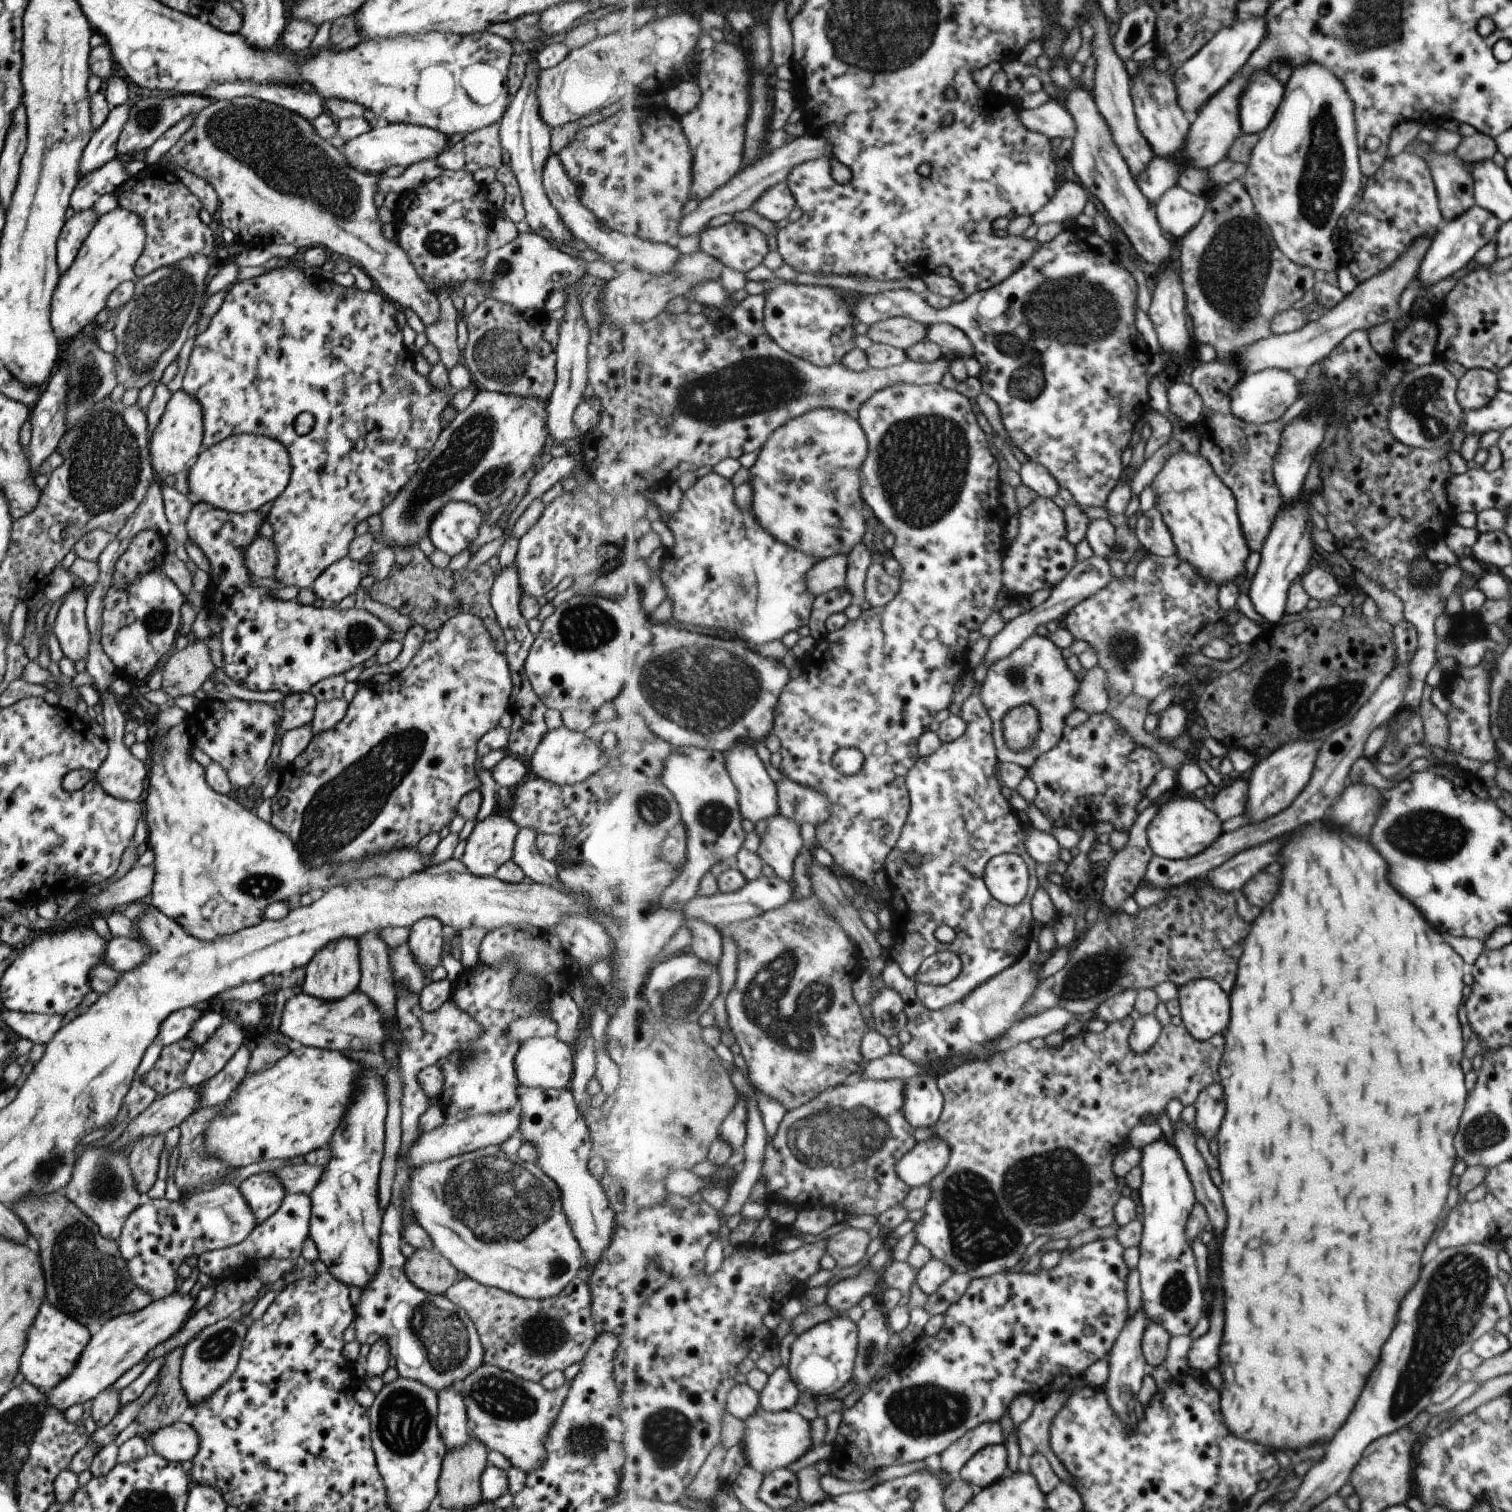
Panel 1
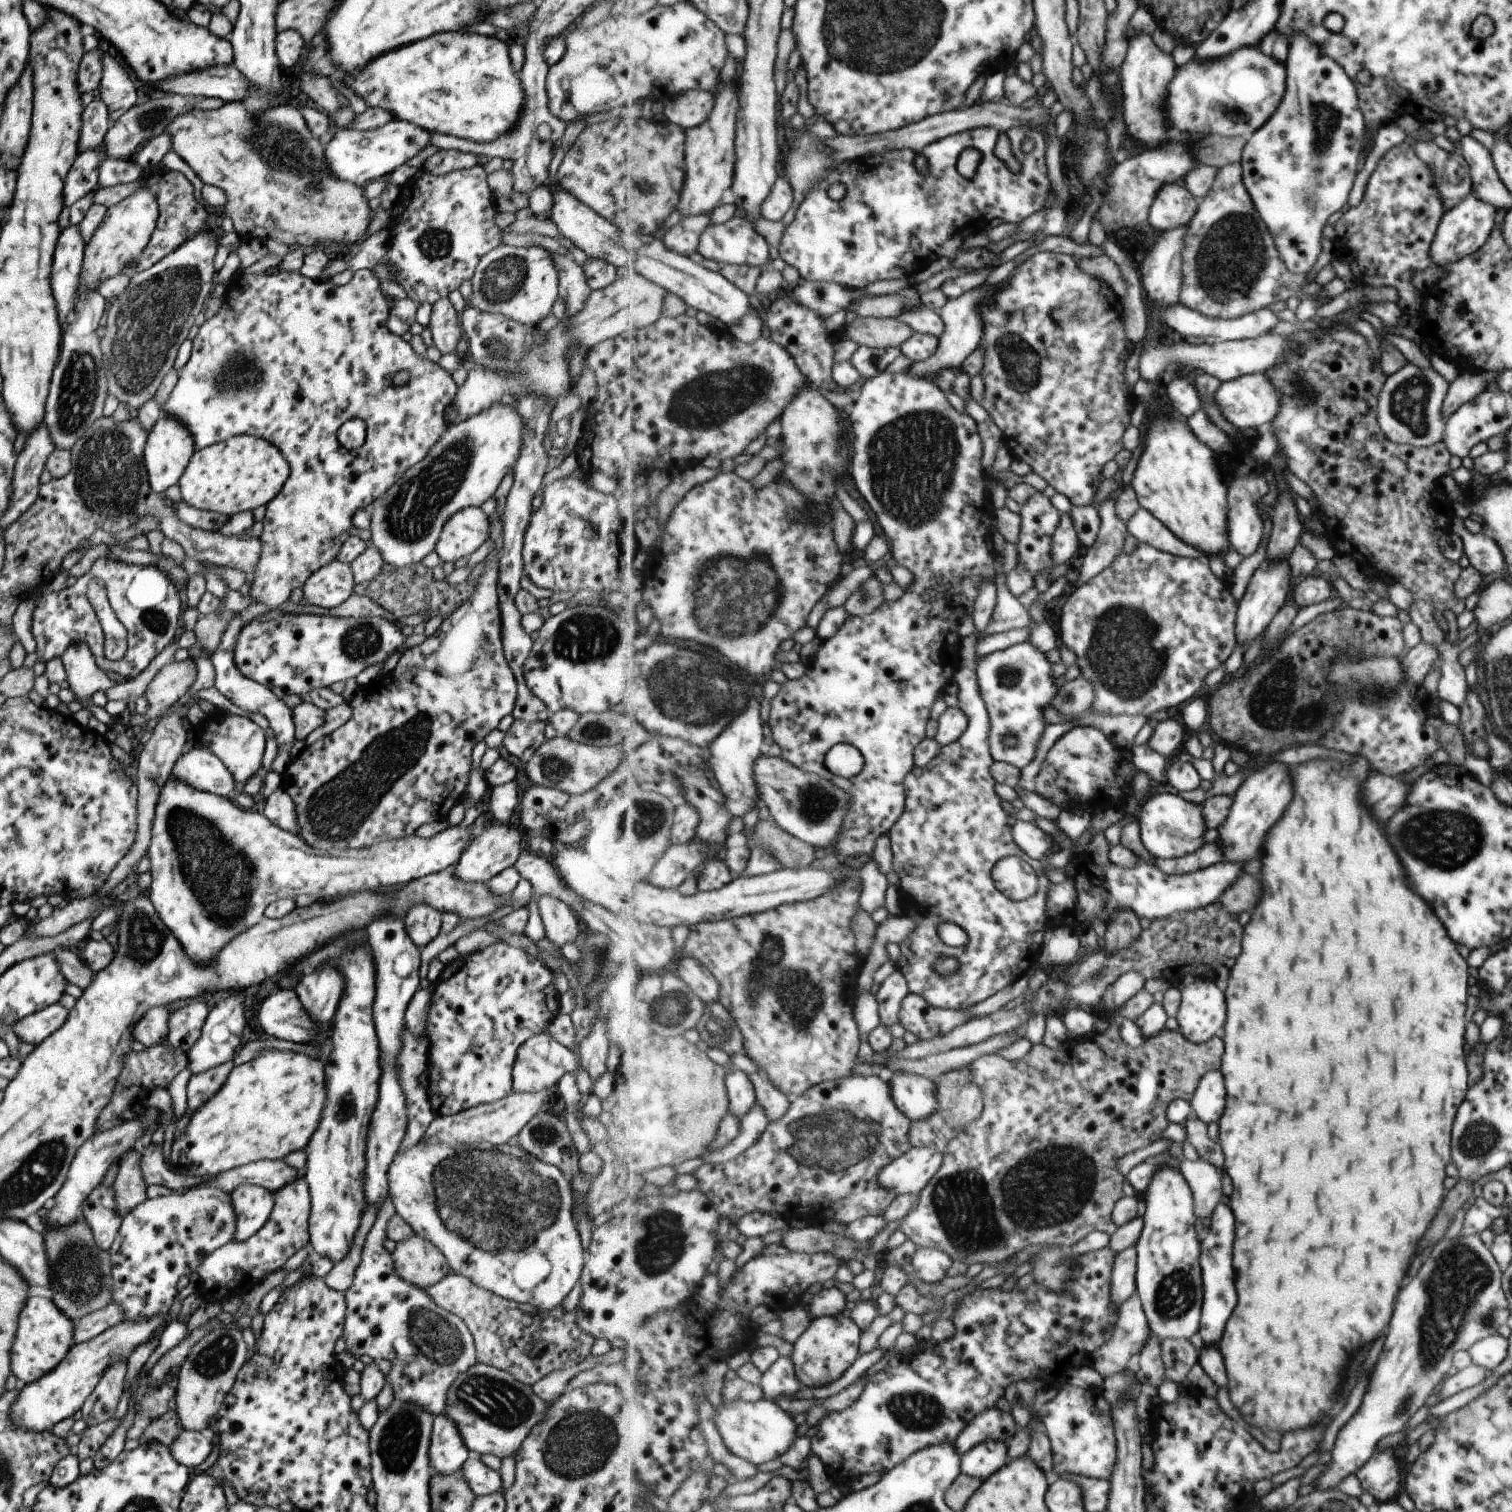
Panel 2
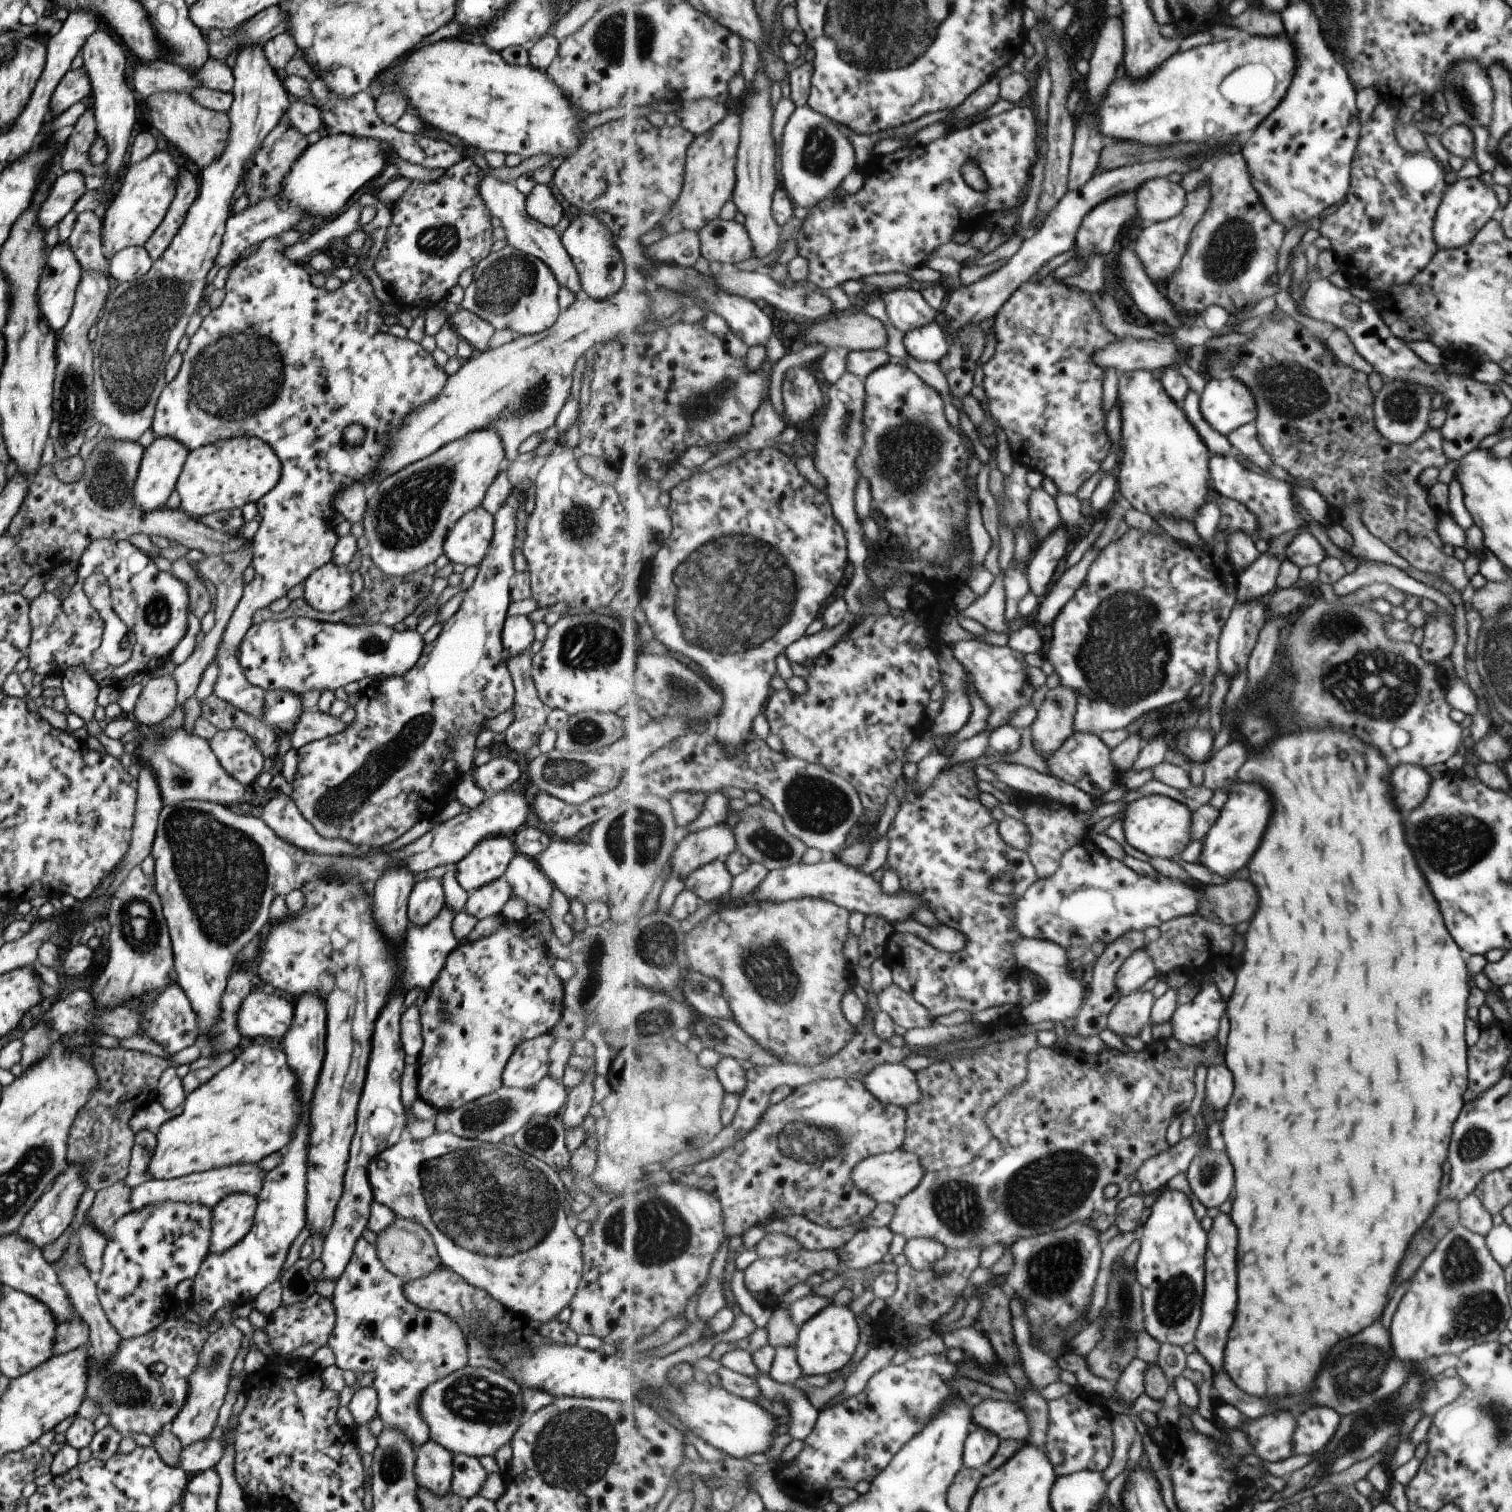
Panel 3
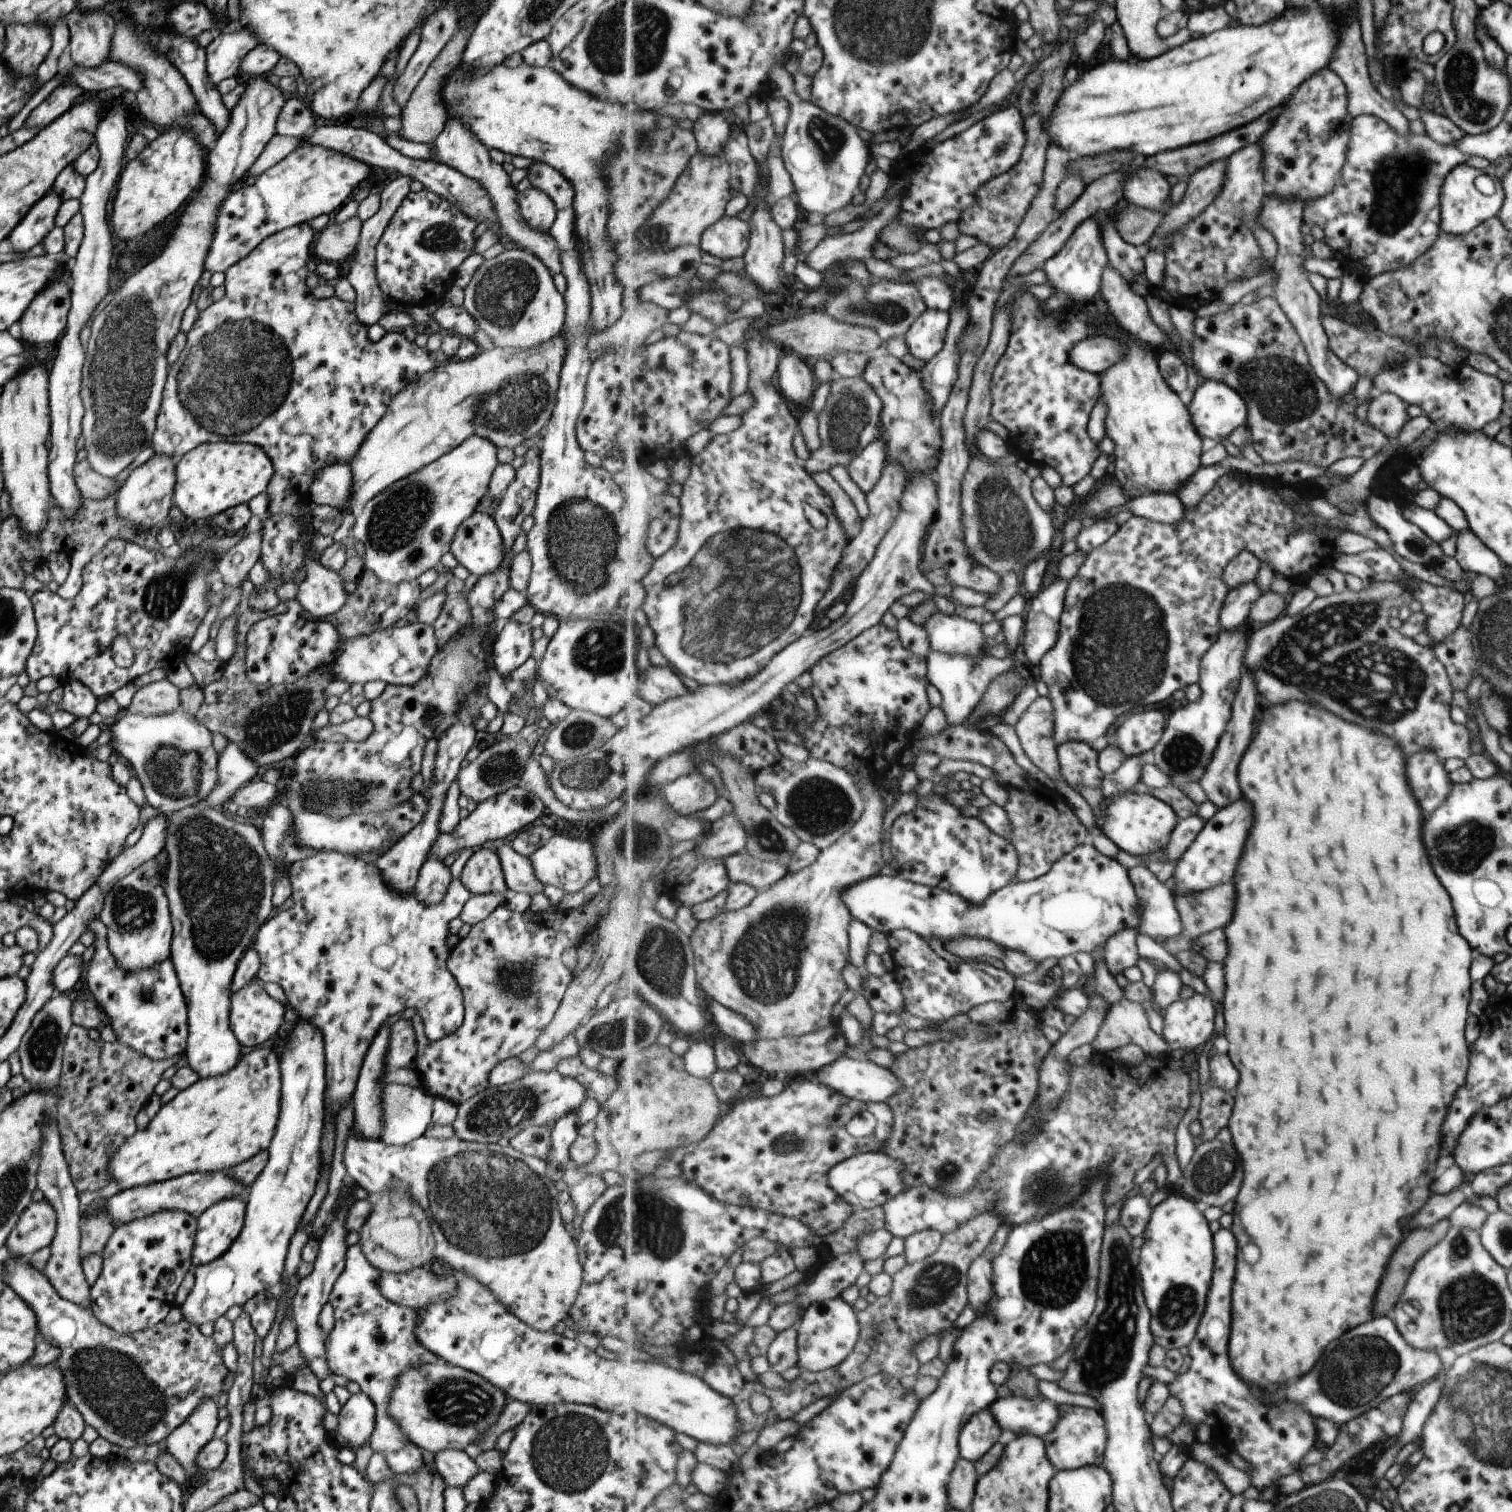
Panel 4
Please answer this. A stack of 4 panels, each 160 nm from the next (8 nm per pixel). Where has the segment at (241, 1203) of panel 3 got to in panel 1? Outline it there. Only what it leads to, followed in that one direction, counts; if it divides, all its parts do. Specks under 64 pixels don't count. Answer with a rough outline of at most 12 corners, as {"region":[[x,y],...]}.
{"region":[[276,1174],[248,1176],[237,1187],[258,1224],[287,1193]]}

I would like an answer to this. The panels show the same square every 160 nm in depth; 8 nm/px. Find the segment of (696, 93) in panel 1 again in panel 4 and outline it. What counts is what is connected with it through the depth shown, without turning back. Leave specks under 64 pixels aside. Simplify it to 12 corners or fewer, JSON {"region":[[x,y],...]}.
{"region":[[719,111],[694,121],[699,150],[720,153],[732,133]]}

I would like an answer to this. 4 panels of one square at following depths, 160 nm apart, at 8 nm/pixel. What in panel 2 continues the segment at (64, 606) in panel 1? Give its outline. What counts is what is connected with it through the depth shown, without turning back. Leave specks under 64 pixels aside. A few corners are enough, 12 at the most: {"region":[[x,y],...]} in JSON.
{"region":[[85,641],[59,656],[68,688],[84,706],[116,683],[95,664]]}

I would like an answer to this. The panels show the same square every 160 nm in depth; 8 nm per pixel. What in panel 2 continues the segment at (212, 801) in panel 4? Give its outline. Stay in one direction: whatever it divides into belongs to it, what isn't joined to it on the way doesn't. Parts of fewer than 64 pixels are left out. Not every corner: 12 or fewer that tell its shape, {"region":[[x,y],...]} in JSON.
{"region":[[226,712],[195,741],[246,782],[259,767],[264,730]]}

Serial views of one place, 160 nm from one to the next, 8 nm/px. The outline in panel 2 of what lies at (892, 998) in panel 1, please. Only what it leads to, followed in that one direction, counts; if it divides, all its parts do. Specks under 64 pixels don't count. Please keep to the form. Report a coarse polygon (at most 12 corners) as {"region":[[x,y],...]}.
{"region":[[899,970],[881,982],[876,997],[883,1025],[900,1024],[911,989]]}

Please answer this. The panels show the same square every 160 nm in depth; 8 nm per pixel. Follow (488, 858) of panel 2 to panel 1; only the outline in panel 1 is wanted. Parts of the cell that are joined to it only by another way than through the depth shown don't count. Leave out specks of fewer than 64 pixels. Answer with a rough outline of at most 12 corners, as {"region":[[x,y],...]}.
{"region":[[504,811],[475,822],[460,861],[493,877],[512,858],[517,823]]}

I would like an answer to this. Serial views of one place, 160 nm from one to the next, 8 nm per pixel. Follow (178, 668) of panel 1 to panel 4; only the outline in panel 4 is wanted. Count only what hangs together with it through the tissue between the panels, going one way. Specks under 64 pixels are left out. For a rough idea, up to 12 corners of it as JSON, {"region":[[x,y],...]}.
{"region":[[166,678],[135,691],[125,711],[157,716],[177,710]]}

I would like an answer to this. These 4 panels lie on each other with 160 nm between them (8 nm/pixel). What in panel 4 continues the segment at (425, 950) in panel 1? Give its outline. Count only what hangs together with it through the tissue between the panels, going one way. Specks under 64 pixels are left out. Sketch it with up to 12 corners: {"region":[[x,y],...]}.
{"region":[[427,859],[419,869],[412,896],[436,905],[450,880],[449,867]]}

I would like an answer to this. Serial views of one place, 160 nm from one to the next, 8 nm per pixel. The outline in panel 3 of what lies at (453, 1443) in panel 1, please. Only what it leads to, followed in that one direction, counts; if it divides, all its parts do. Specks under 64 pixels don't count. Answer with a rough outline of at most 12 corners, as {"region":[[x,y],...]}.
{"region":[[429,1438],[414,1454],[414,1479],[449,1492],[452,1452]]}

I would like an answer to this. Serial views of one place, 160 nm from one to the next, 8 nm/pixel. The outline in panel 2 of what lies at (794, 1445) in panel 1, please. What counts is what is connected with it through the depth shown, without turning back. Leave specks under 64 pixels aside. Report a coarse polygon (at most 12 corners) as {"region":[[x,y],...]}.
{"region":[[765,1398],[723,1401],[728,1449],[755,1465],[797,1440],[793,1415]]}

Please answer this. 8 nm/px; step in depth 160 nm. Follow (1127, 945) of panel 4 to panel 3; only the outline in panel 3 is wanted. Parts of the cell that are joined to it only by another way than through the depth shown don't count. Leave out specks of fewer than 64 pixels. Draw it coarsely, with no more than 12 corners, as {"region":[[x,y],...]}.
{"region":[[1146,948],[1132,954],[1119,969],[1120,996],[1143,988],[1158,976]]}

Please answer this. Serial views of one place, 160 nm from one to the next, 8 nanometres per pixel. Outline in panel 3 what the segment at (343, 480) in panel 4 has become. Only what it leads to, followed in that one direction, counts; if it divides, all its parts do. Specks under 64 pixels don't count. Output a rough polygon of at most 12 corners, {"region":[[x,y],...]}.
{"region":[[353,483],[332,500],[337,517],[350,524],[362,520],[363,485]]}

